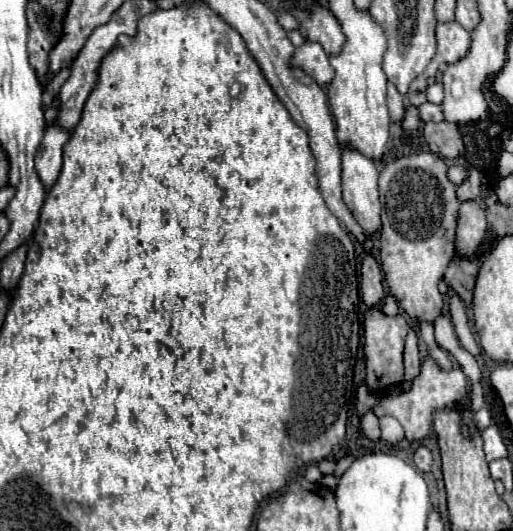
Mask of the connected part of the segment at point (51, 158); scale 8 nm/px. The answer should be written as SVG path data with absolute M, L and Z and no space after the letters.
M49 125L45 129L41 151L37 151L35 167L47 189L57 181L57 177L61 173L61 163L63 163L61 155L63 155L63 145L67 141L69 141L69 131L61 129L57 125Z

